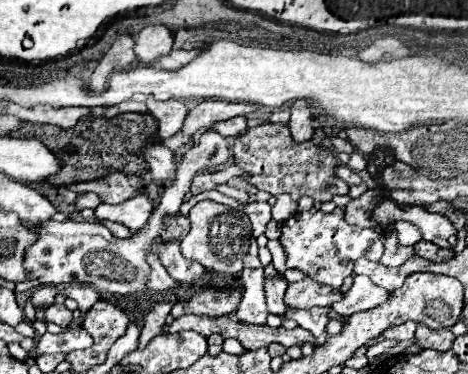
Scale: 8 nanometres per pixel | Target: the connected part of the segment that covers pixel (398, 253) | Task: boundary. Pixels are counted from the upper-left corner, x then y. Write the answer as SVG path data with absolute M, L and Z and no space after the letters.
M387 229L385 233L381 233L381 241L385 245L385 253L381 257L381 265L385 267L399 267L403 265L409 257L415 255L415 249L413 247L403 247L399 245L397 241L397 231L395 229Z

